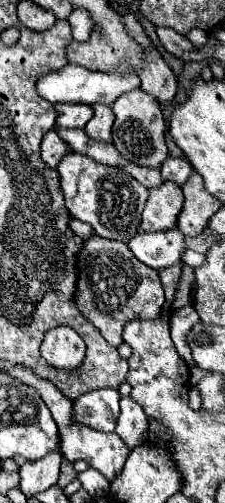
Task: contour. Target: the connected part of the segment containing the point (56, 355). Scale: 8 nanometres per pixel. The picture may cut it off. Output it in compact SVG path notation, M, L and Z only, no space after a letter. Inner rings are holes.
M56 327L46 333L40 351L42 351L42 357L52 367L66 371L66 369L78 367L78 363L82 363L86 347L84 347L82 337L78 337L78 333L74 329Z

